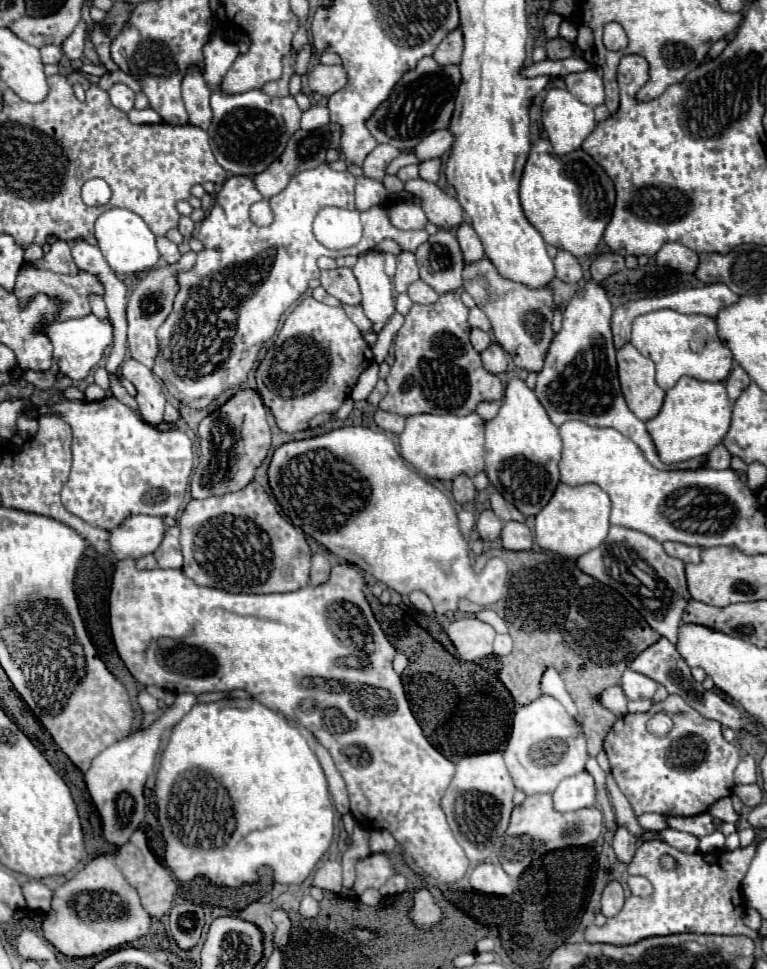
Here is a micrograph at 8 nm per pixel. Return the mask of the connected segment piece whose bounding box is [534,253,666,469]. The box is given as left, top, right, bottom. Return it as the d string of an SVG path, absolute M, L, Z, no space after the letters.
M616 253L600 255L592 263L590 267L592 281L586 283L584 289L580 289L566 305L562 329L550 343L544 367L538 373L534 393L556 427L560 427L570 419L584 421L592 427L612 427L622 435L630 437L654 467L666 469L666 465L658 459L658 453L646 431L646 425L628 409L618 383L616 349L610 337L612 307L606 297L606 291L598 283L622 269L624 269L624 257Z

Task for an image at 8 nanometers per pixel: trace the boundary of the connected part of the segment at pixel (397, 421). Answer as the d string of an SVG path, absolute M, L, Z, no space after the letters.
M376 411L376 415L374 415L374 423L380 427L380 429L384 429L384 431L392 431L392 433L402 433L402 429L404 429L404 417L400 417L400 415L396 415L396 413L388 413L388 411Z

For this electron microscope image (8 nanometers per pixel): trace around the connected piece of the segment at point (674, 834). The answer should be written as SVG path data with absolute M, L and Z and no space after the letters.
M662 829L662 831L646 831L642 837L642 841L664 841L670 846L682 851L682 853L700 853L698 849L698 839L690 833L682 833L682 831L676 831L676 829Z

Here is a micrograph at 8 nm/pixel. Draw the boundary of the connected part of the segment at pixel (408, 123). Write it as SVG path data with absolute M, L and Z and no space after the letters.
M424 57L416 69L406 73L392 95L376 109L368 121L370 133L378 143L390 143L400 151L412 151L426 135L438 129L446 129L454 111L454 97L460 85L460 69L456 65L442 67L432 57Z

